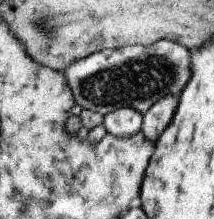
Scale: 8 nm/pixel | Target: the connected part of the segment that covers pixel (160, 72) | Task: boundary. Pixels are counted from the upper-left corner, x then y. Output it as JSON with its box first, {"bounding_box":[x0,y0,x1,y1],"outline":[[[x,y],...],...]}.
{"bounding_box":[63,39,191,116],"outline":[[[158,39],[149,45],[130,45],[119,49],[103,49],[89,57],[74,61],[63,70],[65,83],[73,95],[75,104],[82,110],[104,116],[116,109],[131,108],[140,114],[162,97],[178,97],[189,81],[189,55],[191,50],[179,43]]]}

